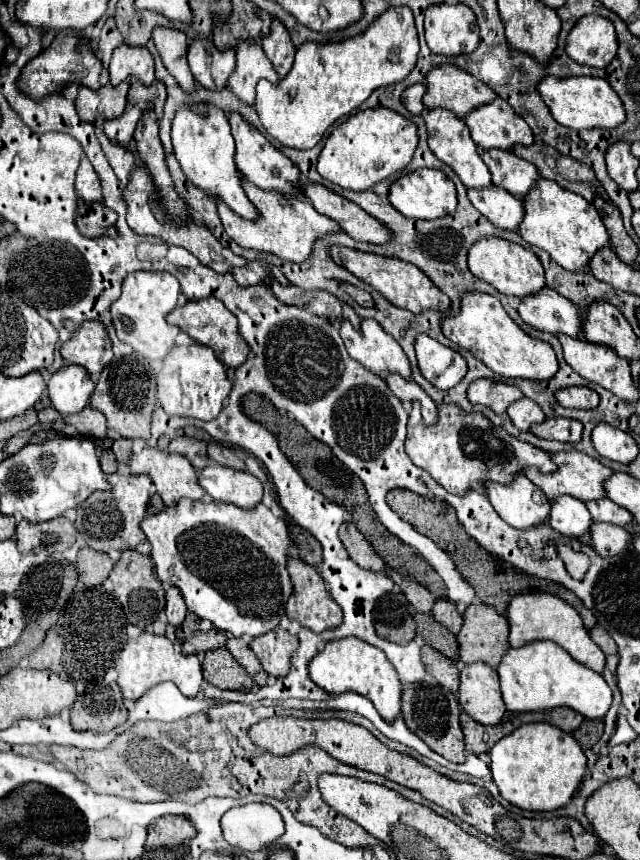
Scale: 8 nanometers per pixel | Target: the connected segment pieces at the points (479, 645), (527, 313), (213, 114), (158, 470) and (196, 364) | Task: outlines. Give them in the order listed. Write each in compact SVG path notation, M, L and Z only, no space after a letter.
M482 602L470 604L462 618L462 630L456 636L460 660L464 664L486 662L490 668L496 668L502 660L502 652L510 646L506 640L506 618Z
M544 288L540 294L526 296L526 300L518 306L518 314L536 330L568 334L572 338L582 334L582 316L578 314L578 308L550 288Z
M206 104L188 110L180 108L172 120L172 146L176 160L190 184L200 188L208 198L224 202L238 216L246 220L260 220L258 208L248 200L240 184L242 176L234 162L234 138L230 134L230 124L222 110Z
M146 446L140 454L130 456L128 466L132 474L150 476L166 506L174 506L180 498L200 500L204 494L202 488L198 488L192 464L182 454L170 454Z
M198 342L190 346L174 346L164 358L164 368L156 376L156 398L170 416L188 416L198 420L212 420L222 410L222 402L232 390L224 364L216 358L212 348Z

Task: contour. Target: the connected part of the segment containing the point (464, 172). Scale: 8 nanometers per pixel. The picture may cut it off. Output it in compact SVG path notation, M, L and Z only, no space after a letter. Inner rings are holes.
M426 112L424 120L428 126L430 150L436 154L438 160L448 164L458 174L458 178L462 180L462 184L466 188L488 188L488 186L492 186L492 174L490 174L488 166L482 162L482 158L478 154L478 146L474 144L470 130L466 128L466 122L462 118L450 116L448 112Z

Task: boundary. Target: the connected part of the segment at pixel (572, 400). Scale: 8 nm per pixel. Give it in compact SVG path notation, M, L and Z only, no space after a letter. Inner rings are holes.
M572 386L572 388L564 388L556 392L556 400L564 406L564 408L576 408L576 410L594 410L600 402L600 396L590 390L590 388L580 388L580 386Z

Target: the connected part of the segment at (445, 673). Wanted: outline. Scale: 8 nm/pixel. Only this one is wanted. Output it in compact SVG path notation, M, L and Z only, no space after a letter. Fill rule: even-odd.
M424 646L422 664L446 690L450 690L450 692L458 690L458 668L454 666L454 662L450 658L442 656L438 650L434 650L430 646Z

